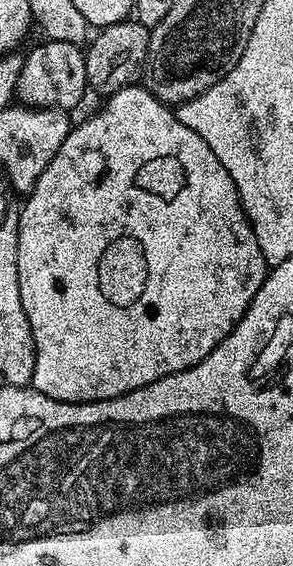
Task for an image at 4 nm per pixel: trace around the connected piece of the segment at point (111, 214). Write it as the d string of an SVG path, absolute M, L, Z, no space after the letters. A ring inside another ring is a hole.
M130 84L122 90L116 90L104 99L105 107L98 114L90 116L70 129L67 140L59 148L59 152L47 164L43 176L39 176L33 189L29 191L25 202L17 214L17 231L19 232L19 252L17 267L19 268L19 296L21 298L41 298L41 294L49 294L53 298L53 274L61 274L61 266L77 266L77 270L85 270L85 266L105 266L105 270L117 270L113 278L105 274L105 282L113 282L113 298L153 298L153 326L157 326L157 342L161 342L161 350L169 350L165 342L173 342L173 330L185 330L181 338L185 338L185 362L195 365L203 361L207 355L220 344L226 336L239 324L239 320L247 312L251 300L255 300L255 292L263 284L267 273L265 257L261 254L259 244L255 242L253 225L241 209L241 197L223 164L219 164L219 156L207 148L207 144L187 124L177 119L176 113L166 103L160 102L144 85Z

